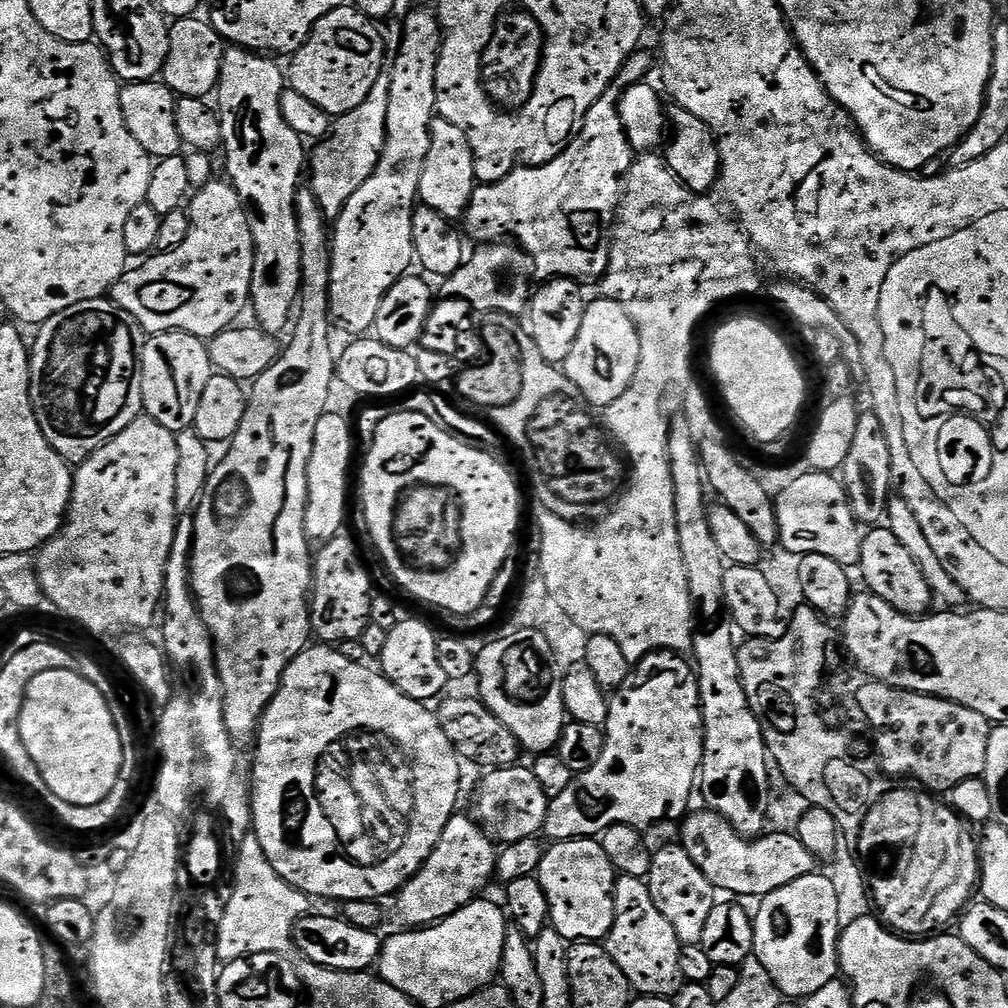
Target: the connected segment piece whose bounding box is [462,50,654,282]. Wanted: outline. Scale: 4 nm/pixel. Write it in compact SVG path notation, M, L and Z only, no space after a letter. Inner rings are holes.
M638 50L627 59L613 87L590 106L576 135L558 158L537 168L515 168L493 184L477 183L462 217L469 241L480 240L476 242L485 245L511 238L523 248L540 282L553 278L599 281L608 268L610 229L634 159L618 111L620 94L630 85L641 83L651 66L653 69L653 55L651 58L644 51Z

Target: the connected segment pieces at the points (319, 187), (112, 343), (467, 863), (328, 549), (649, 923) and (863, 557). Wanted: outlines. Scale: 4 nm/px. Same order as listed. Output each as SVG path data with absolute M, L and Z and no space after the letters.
M381 74L378 82L374 82L374 90L366 94L366 102L335 117L327 136L313 147L316 148L313 152L311 149L310 187L326 221L336 221L346 202L350 202L354 190L358 190L358 186L362 186L362 182L374 174L374 166L378 166L386 142L386 106L390 106L390 78L387 74Z
M101 298L91 300L90 302L78 302L78 306L70 306L70 310L62 310L54 314L46 323L39 325L36 341L31 341L30 355L28 357L28 369L30 370L30 402L34 406L34 414L38 418L38 426L42 426L42 434L46 434L46 442L69 465L79 466L83 460L90 458L94 450L98 450L110 438L122 434L130 422L134 422L144 412L144 403L142 402L142 386L140 385L140 374L138 371L138 325L136 320L126 310L117 306L111 298Z
M453 814L446 822L446 830L442 830L442 838L434 846L430 858L421 866L411 878L405 882L403 888L395 893L396 916L401 920L401 925L409 929L419 929L421 926L429 926L437 921L447 918L455 911L462 909L468 903L477 899L480 892L488 883L493 883L496 875L497 845L485 834L484 829L476 823L471 815L460 816Z
M347 534L325 540L319 548L320 553L315 553L312 562L311 631L317 641L329 646L338 646L347 640L359 640L370 623L371 602L374 597L372 580L360 561L360 552Z
M617 875L614 886L614 926L604 949L614 958L618 970L626 974L628 987L642 996L673 997L680 989L682 977L678 958L682 947L674 926L662 918L662 910L654 906L647 883L638 876Z
M888 527L869 528L872 529L863 533L860 542L858 571L864 575L863 587L902 614L918 617L925 615L929 611L928 604L933 603L933 598L926 586L926 578L922 578L922 570L918 570L918 562L910 558L906 546L902 546L902 542L898 542L898 538L890 534Z

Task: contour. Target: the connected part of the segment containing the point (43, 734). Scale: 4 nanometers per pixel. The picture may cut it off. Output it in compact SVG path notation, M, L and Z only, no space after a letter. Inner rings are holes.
M46 670L30 682L18 725L36 770L62 802L94 806L110 794L124 761L112 704L98 686L70 670Z

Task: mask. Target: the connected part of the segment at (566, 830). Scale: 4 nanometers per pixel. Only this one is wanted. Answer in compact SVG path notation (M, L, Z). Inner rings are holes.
M662 650L648 652L644 655L639 663L635 665L632 677L628 677L623 682L623 686L611 695L607 721L602 727L604 729L604 744L601 757L598 758L589 771L577 773L573 777L570 786L566 786L562 793L549 799L543 830L543 835L548 836L549 841L596 838L614 824L630 825L632 828L646 830L648 826L652 826L666 817L670 820L677 819L676 821L679 821L689 811L690 794L694 792L693 788L698 778L697 774L699 773L701 760L704 757L704 722L701 718L700 691L695 680L695 673L691 663L681 653Z

